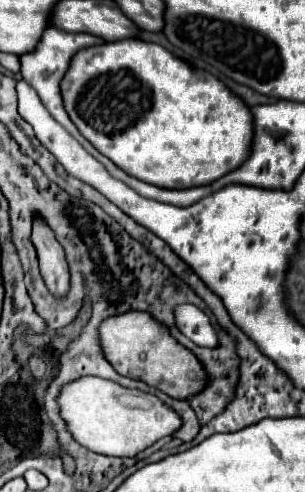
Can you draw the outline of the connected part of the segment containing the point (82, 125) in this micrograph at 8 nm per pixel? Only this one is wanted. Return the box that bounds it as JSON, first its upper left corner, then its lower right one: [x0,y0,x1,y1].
[62,38,254,188]

